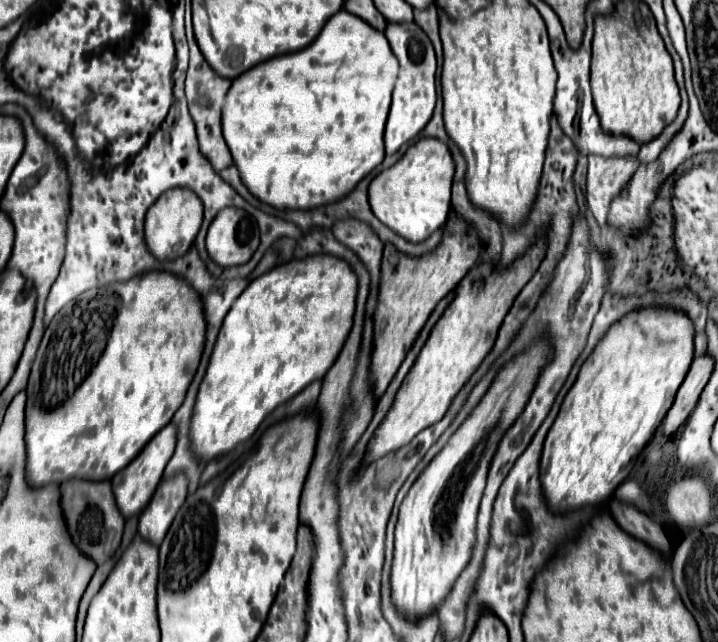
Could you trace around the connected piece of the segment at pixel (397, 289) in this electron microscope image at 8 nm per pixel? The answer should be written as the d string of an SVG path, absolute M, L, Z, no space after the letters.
M450 216L440 248L422 258L408 258L392 248L384 248L382 258L382 276L380 276L380 292L378 306L374 310L374 348L372 348L372 368L370 368L370 394L374 402L384 396L392 376L398 372L404 356L416 342L416 336L422 332L428 316L436 308L436 304L452 292L460 280L468 274L468 270L478 260L478 238L476 232L466 234L466 224Z

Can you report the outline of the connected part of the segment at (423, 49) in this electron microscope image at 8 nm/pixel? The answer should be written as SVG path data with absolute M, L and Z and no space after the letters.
M414 22L412 24L388 24L388 30L384 34L390 42L394 56L400 62L400 74L398 74L398 82L392 94L392 108L390 108L386 132L384 132L386 154L392 156L394 152L400 150L400 146L414 140L432 118L432 110L436 104L436 84L434 84L436 54L434 54L430 38Z

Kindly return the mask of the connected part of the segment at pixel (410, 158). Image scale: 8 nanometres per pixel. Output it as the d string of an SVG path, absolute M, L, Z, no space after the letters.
M420 140L388 170L380 172L368 188L374 216L412 244L428 240L448 218L454 162L448 148L438 140Z

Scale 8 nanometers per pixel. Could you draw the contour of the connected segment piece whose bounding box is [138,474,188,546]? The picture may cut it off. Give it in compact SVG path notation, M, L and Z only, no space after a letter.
M180 474L174 476L172 480L162 480L160 486L156 488L156 494L152 496L150 504L146 510L140 514L140 524L138 524L138 534L154 544L160 546L176 512L186 500L186 486L188 480Z

